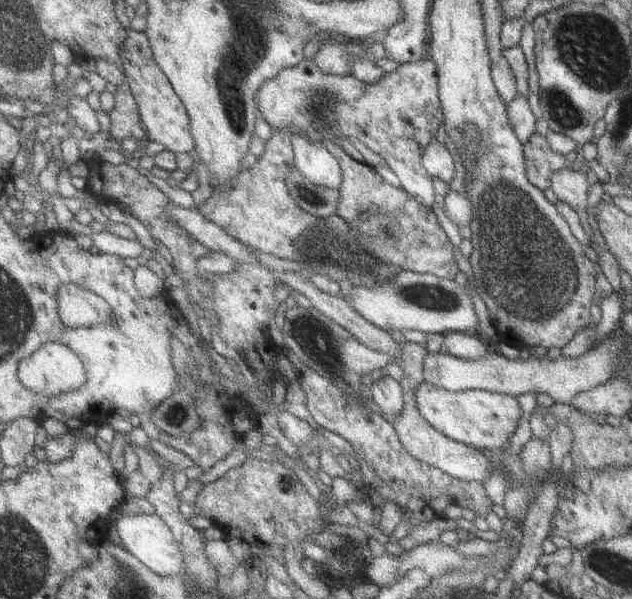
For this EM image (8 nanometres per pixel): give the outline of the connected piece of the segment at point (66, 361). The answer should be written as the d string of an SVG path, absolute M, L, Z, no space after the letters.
M43 344L31 358L25 358L20 364L18 372L22 384L45 397L55 397L67 391L81 389L87 383L84 362L63 344Z

